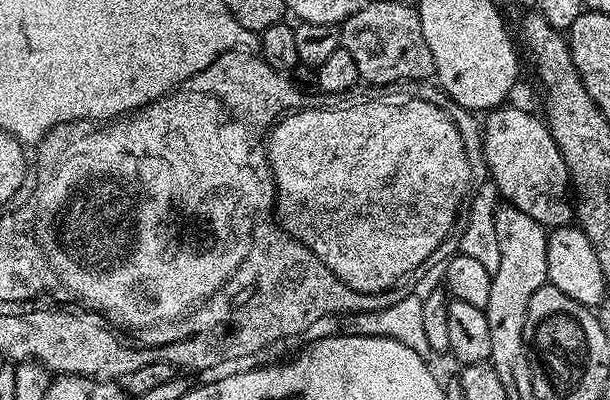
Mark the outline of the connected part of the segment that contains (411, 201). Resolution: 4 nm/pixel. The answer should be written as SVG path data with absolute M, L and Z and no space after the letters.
M422 97L405 102L372 102L363 100L360 106L343 106L340 110L297 110L279 119L269 131L265 143L267 163L271 165L271 177L275 180L274 212L284 229L301 244L309 247L325 267L339 277L349 288L366 294L376 294L398 286L406 274L411 274L422 262L427 262L435 254L435 249L447 238L455 217L459 214L459 205L472 185L470 176L471 158L467 146L463 143L463 134L455 127L455 122L439 106L423 102Z

